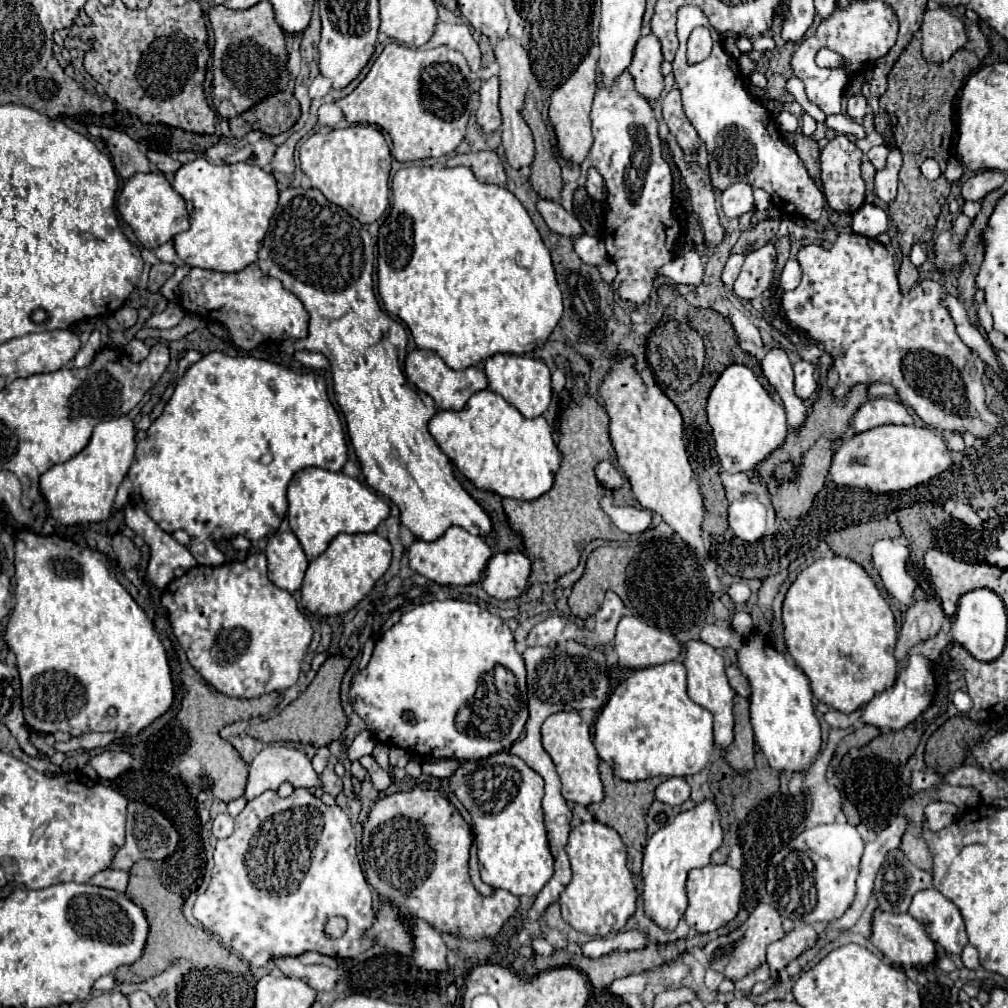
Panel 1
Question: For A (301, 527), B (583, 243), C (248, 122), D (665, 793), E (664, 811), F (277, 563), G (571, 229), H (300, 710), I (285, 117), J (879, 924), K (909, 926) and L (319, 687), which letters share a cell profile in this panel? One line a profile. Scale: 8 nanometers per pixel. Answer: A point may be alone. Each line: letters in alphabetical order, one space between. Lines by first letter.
A
B
C I
D
E
F
G
H L
J K

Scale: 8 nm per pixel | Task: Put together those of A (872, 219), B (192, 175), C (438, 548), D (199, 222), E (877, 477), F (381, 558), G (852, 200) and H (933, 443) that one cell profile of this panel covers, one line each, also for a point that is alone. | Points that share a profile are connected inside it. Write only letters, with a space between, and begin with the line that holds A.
A
B D
C
E H
F
G

